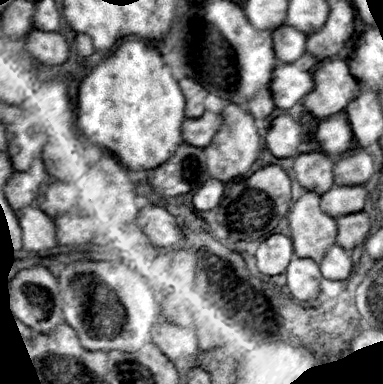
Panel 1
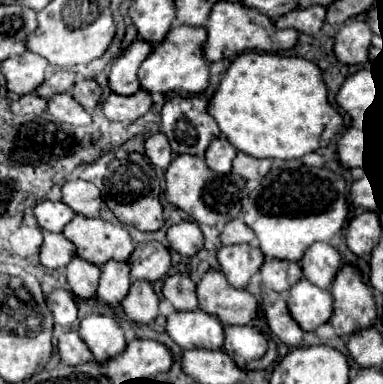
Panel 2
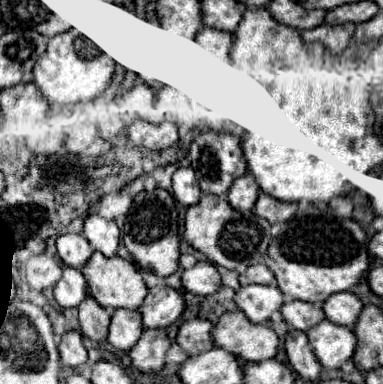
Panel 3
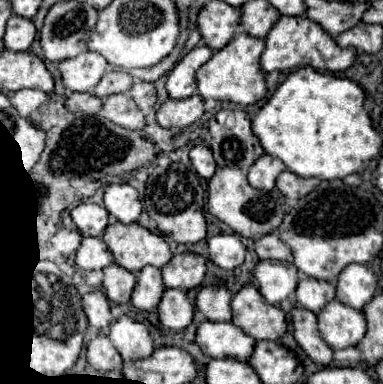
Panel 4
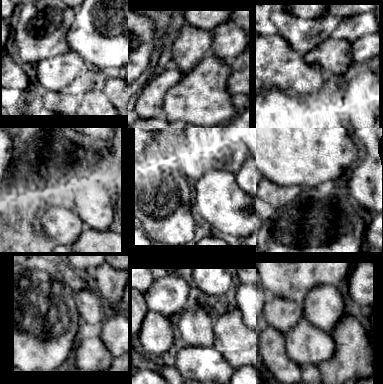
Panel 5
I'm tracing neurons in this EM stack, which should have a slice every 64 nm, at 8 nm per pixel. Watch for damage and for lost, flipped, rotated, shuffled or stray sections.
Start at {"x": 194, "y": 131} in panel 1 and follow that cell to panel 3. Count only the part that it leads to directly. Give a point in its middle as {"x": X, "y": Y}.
{"x": 244, "y": 194}

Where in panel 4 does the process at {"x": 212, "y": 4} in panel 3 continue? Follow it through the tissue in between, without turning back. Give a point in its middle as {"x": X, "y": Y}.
{"x": 257, "y": 16}

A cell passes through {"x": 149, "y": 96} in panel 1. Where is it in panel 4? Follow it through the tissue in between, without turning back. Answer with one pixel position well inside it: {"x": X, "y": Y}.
{"x": 316, "y": 123}

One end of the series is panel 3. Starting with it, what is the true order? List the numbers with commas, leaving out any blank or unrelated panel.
3, 2, 4, 5, 1

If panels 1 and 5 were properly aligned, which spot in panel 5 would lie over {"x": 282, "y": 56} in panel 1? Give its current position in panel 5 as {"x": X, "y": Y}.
{"x": 270, "y": 303}

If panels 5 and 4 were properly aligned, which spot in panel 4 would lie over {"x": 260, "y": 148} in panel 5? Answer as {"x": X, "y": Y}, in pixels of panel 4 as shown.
{"x": 279, "y": 144}

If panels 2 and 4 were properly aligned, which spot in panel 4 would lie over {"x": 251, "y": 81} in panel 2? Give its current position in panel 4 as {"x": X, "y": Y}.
{"x": 302, "y": 98}

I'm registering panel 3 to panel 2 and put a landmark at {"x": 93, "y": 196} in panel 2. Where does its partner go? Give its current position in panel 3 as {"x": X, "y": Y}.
{"x": 110, "y": 234}

